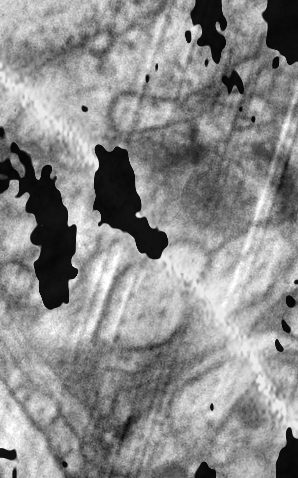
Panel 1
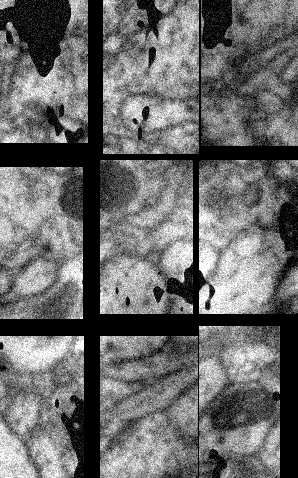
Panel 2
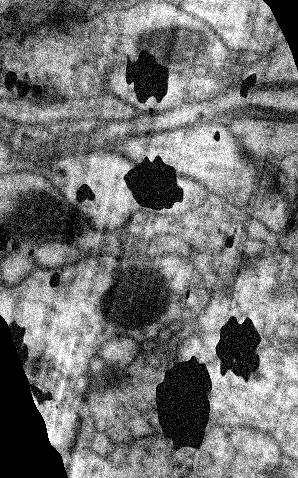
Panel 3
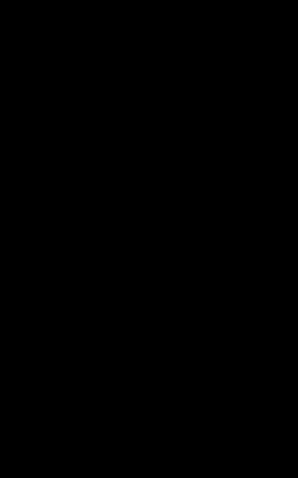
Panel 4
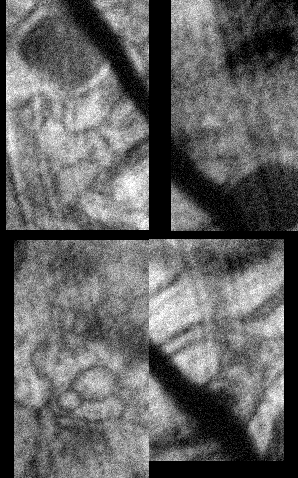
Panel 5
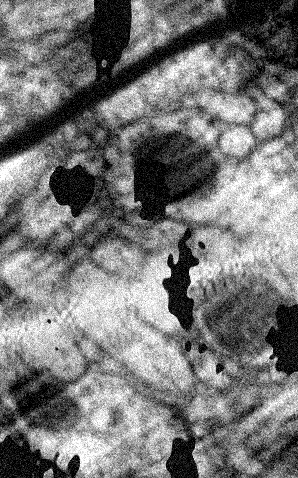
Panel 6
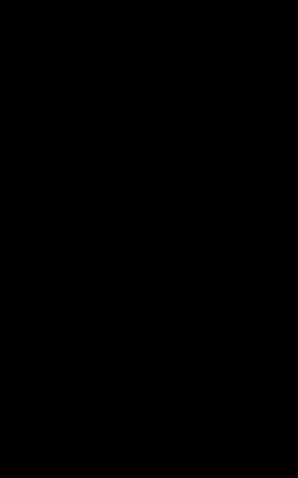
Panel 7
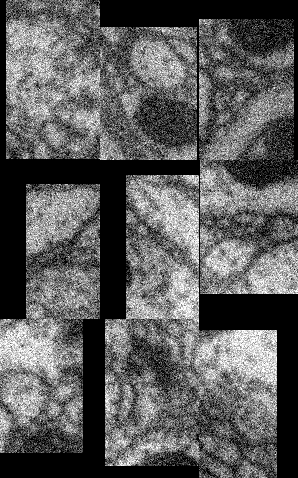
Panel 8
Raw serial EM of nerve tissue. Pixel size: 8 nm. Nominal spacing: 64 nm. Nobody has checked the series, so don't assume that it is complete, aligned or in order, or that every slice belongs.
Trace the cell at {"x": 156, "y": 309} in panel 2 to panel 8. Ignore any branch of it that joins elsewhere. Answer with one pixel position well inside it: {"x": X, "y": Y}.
{"x": 289, "y": 278}

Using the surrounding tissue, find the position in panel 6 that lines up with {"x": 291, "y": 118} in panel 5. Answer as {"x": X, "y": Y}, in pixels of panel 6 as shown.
{"x": 159, "y": 86}

